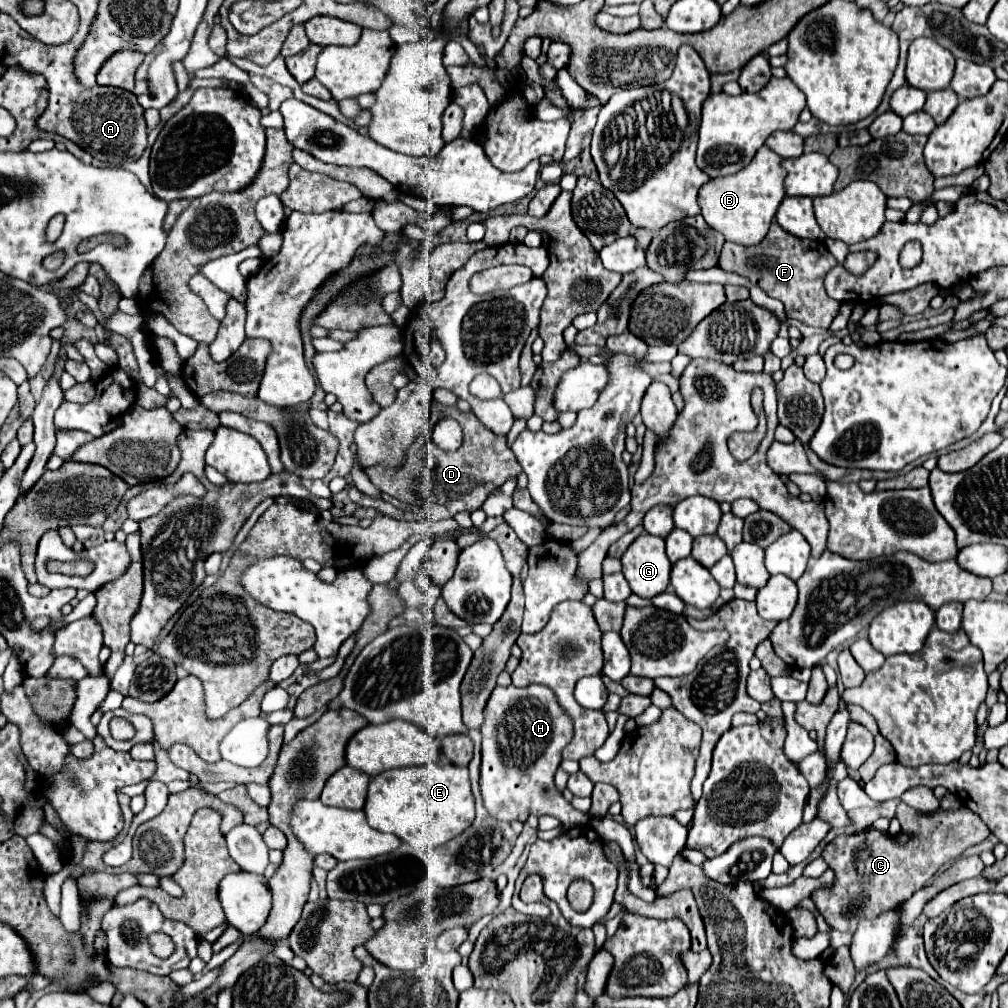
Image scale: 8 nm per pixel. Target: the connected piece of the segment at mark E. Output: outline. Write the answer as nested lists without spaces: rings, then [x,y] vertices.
[[[440,757],[434,765],[384,771],[370,781],[364,813],[372,829],[392,833],[400,841],[408,843],[412,847],[412,857],[422,864],[414,855],[414,849],[440,849],[440,845],[460,835],[472,823],[474,797],[468,769],[456,767],[446,761],[446,757]]]

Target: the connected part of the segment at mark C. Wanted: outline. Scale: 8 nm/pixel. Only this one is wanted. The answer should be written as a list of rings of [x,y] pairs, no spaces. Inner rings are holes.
[[[900,803],[898,819],[902,823],[902,829],[912,833],[912,839],[902,847],[896,845],[890,835],[868,827],[850,837],[836,837],[824,849],[824,859],[834,871],[834,885],[816,889],[812,901],[832,929],[854,931],[862,917],[872,919],[882,911],[898,907],[902,901],[910,899],[918,889],[922,889],[946,861],[960,857],[964,849],[982,843],[990,835],[990,829],[984,825],[984,821],[964,805],[956,811],[938,809],[926,817],[920,811],[904,807],[904,803]],[[860,895],[862,903],[856,903],[856,897],[860,899]]]

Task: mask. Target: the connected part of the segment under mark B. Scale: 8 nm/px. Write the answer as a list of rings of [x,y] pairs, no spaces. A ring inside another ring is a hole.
[[[766,145],[758,149],[758,153],[754,155],[752,163],[744,169],[744,171],[738,171],[736,175],[728,175],[728,177],[718,177],[718,179],[710,179],[698,193],[698,205],[702,209],[702,217],[704,221],[718,233],[724,235],[726,241],[732,241],[732,243],[740,243],[740,245],[756,245],[764,239],[764,235],[768,233],[770,229],[770,223],[782,203],[782,199],[786,197],[784,193],[784,169],[780,167],[780,157],[770,151]]]

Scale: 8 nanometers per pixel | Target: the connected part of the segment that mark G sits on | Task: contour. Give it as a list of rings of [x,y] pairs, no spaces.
[[[648,533],[640,535],[622,555],[622,573],[632,593],[642,599],[652,599],[668,589],[670,565],[664,539]]]

